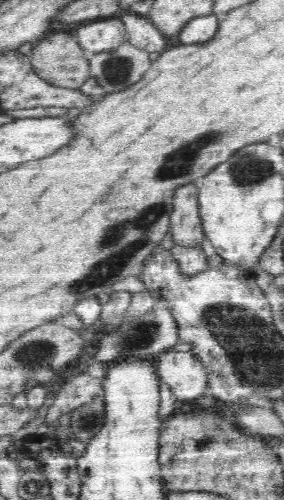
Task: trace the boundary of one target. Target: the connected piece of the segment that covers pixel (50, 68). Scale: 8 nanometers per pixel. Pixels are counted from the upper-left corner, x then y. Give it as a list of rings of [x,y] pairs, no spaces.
[[[51,31],[33,46],[29,62],[41,79],[65,89],[79,90],[91,76],[75,33]]]

